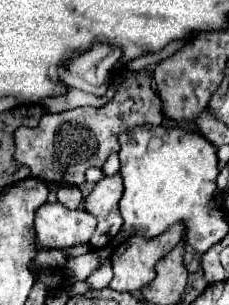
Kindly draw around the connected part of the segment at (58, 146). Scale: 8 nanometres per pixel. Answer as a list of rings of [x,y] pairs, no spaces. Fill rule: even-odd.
[[[148,72],[136,74],[132,90],[124,90],[118,86],[120,92],[112,96],[108,104],[102,108],[82,106],[58,114],[44,114],[36,128],[18,128],[16,132],[16,160],[32,170],[34,178],[42,182],[56,182],[66,186],[80,186],[84,182],[84,172],[90,166],[102,168],[106,158],[112,152],[118,152],[118,134],[146,124],[162,124],[162,100],[150,86],[152,78]],[[132,104],[132,108],[128,108]]]

